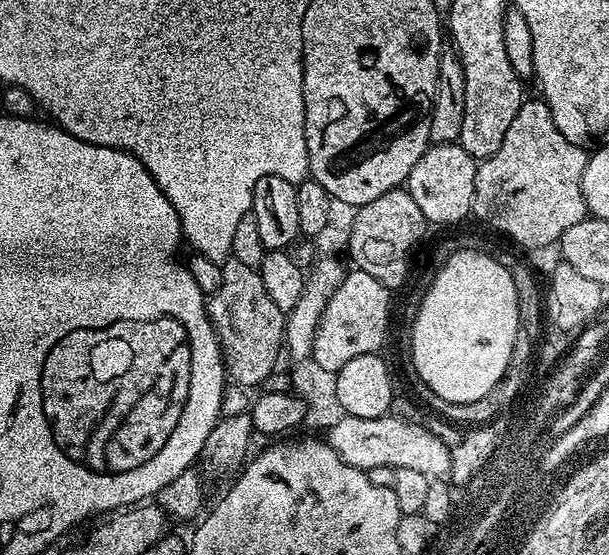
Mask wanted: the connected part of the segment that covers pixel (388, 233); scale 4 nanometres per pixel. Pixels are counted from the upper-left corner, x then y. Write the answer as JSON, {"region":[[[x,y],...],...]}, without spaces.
{"region":[[[398,187],[382,194],[382,198],[374,198],[374,202],[366,202],[355,209],[356,217],[352,220],[352,229],[348,232],[348,252],[359,271],[378,278],[389,290],[397,290],[404,284],[408,276],[408,263],[412,260],[412,251],[420,244],[424,236],[426,221],[422,210],[418,210],[418,202],[410,198],[410,194],[403,188]]]}

